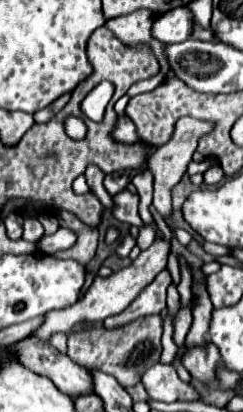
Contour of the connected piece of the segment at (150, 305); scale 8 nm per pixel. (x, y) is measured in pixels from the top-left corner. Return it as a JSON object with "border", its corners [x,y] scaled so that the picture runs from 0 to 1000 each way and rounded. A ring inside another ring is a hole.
{"border":[[[675,653],[650,672],[486,765],[428,774],[436,799],[486,799],[593,765],[658,765],[683,750],[683,697],[704,687],[695,658]]]}

